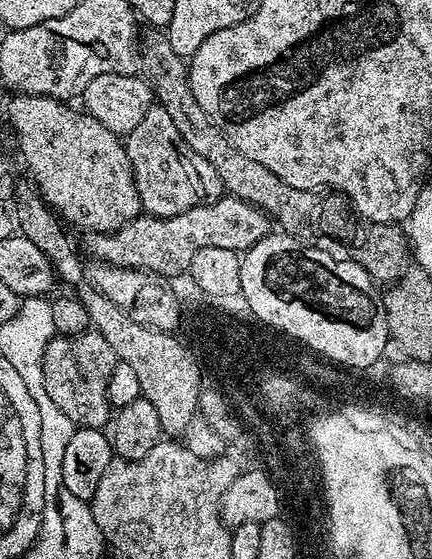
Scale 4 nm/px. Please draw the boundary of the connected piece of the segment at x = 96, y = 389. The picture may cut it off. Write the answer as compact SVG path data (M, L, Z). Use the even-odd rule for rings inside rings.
M89 329L80 335L57 334L51 339L44 347L44 364L40 373L46 381L46 393L50 393L54 405L58 405L70 421L74 421L77 427L104 429L114 415L108 390L117 362L114 349L110 349L106 337Z

